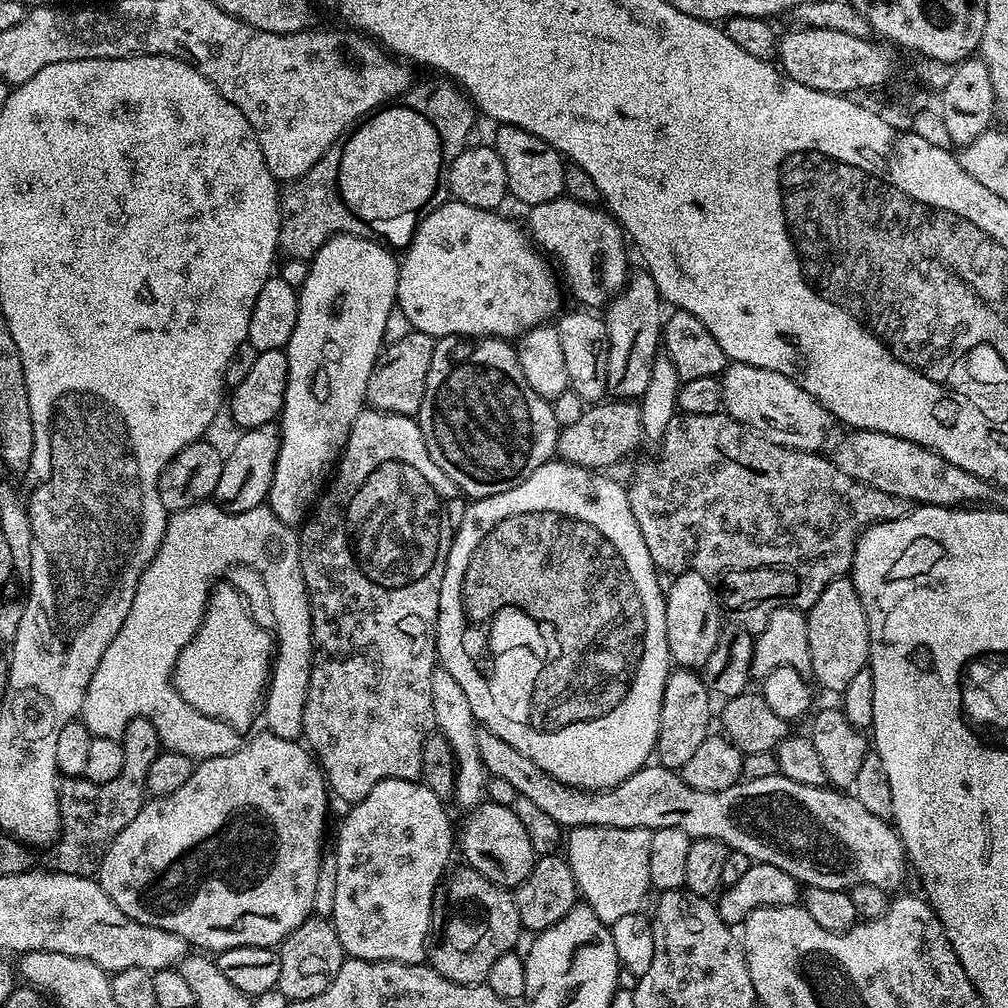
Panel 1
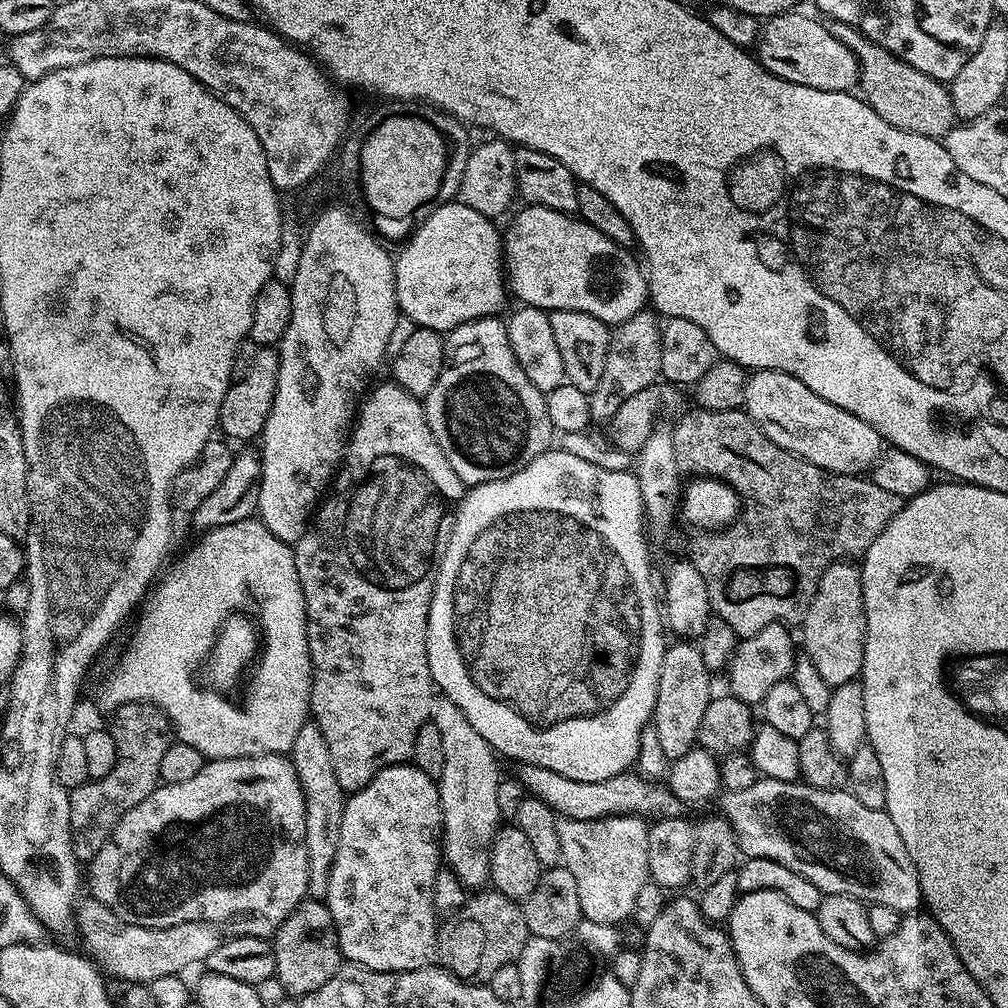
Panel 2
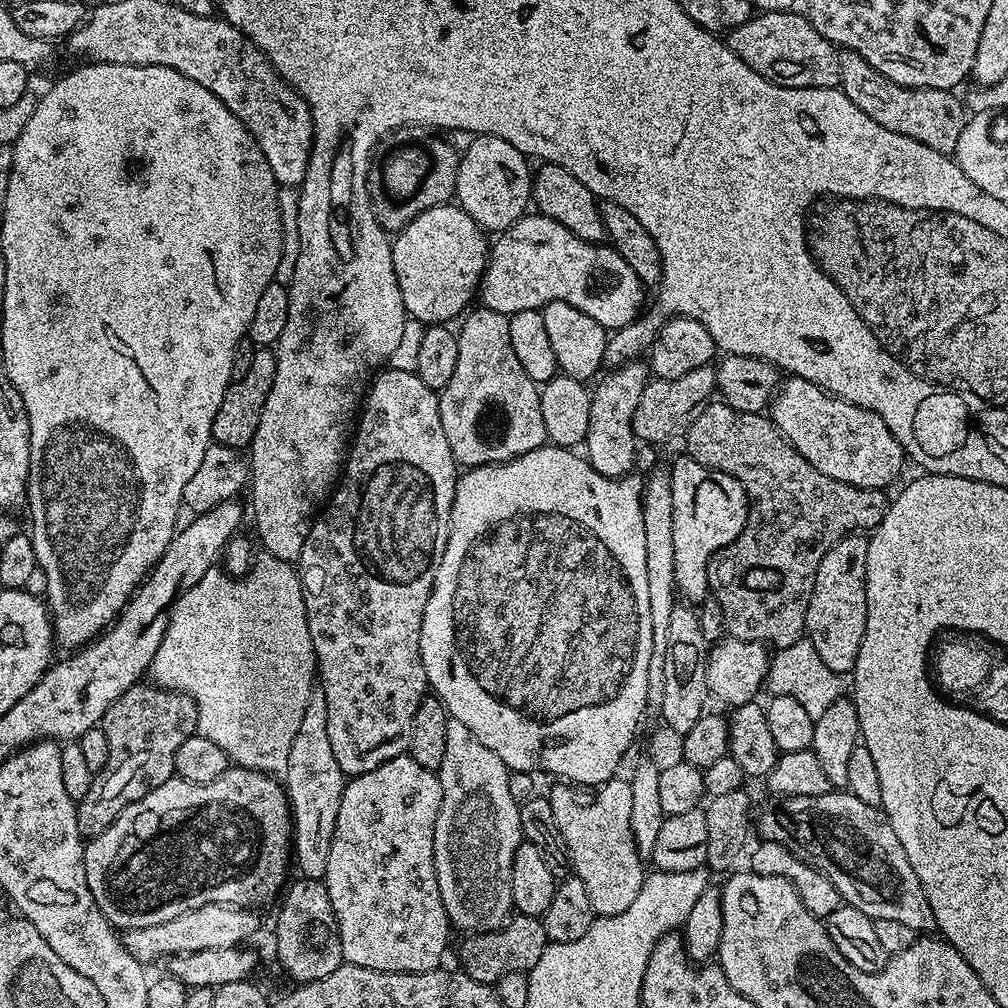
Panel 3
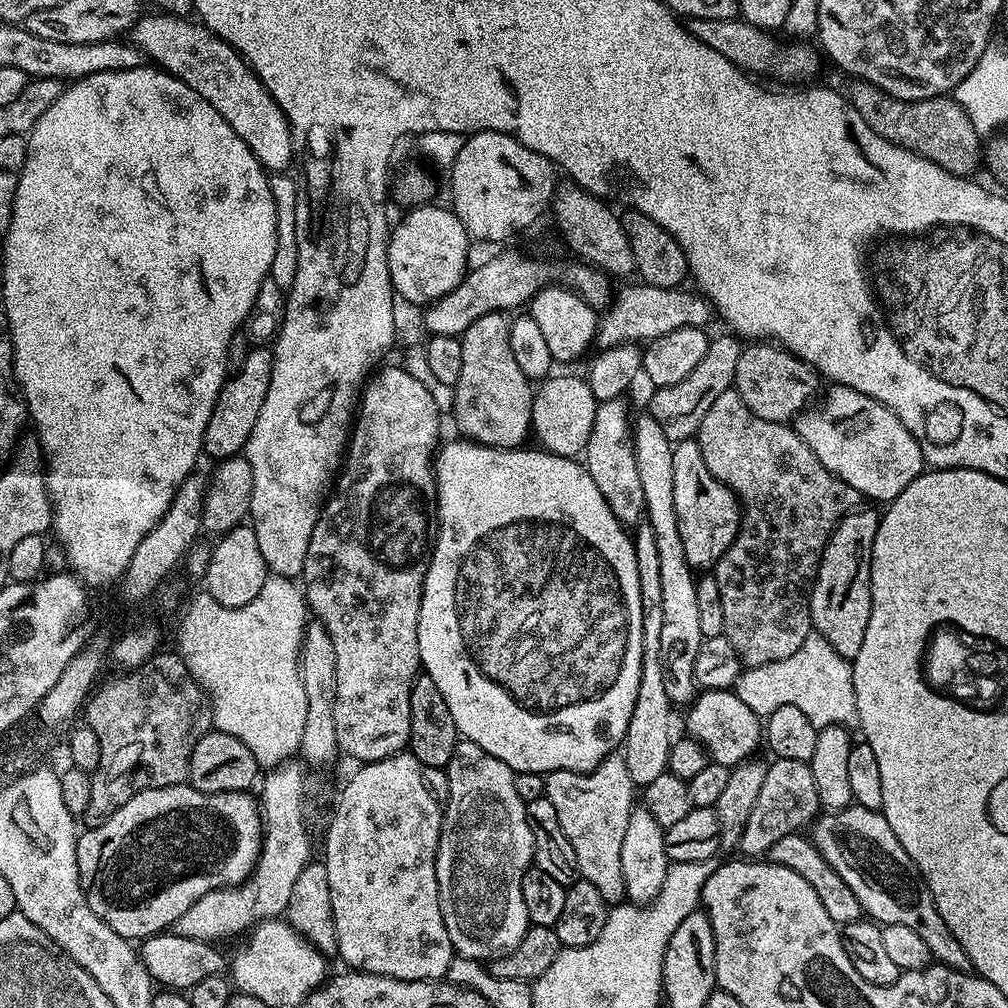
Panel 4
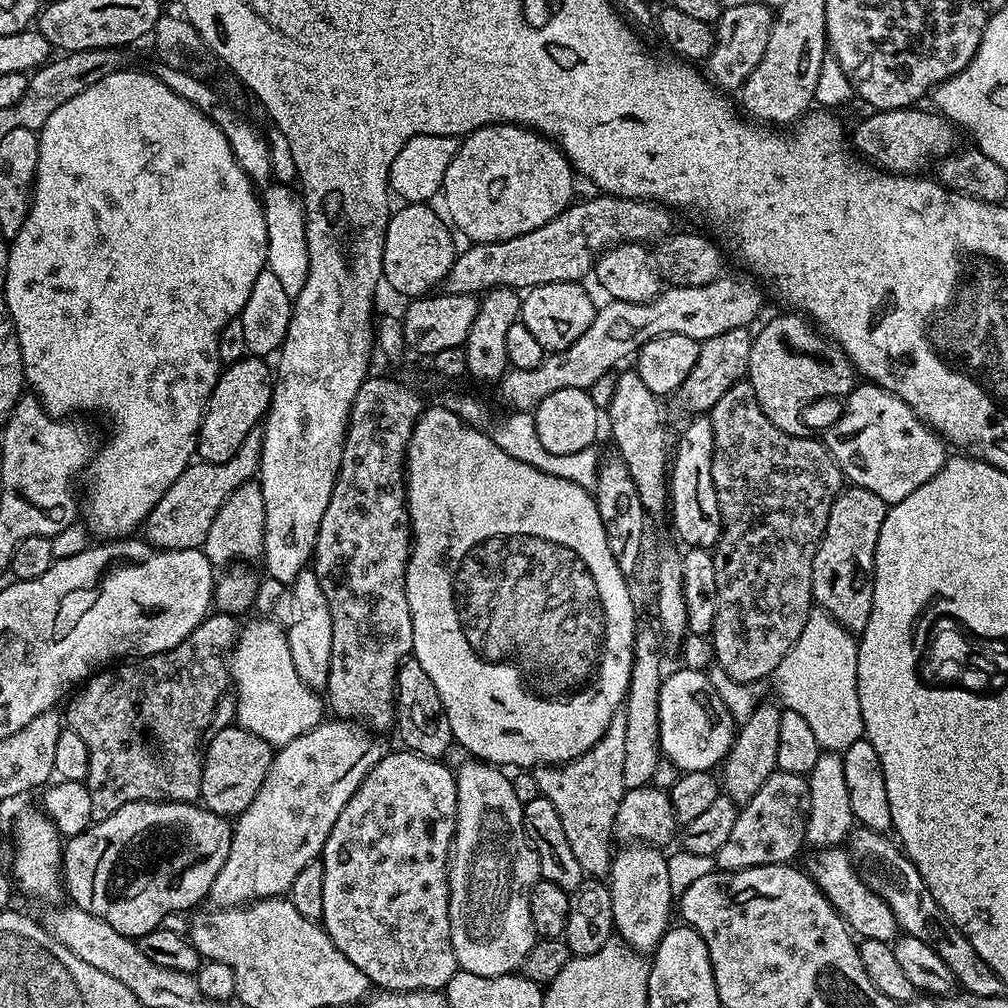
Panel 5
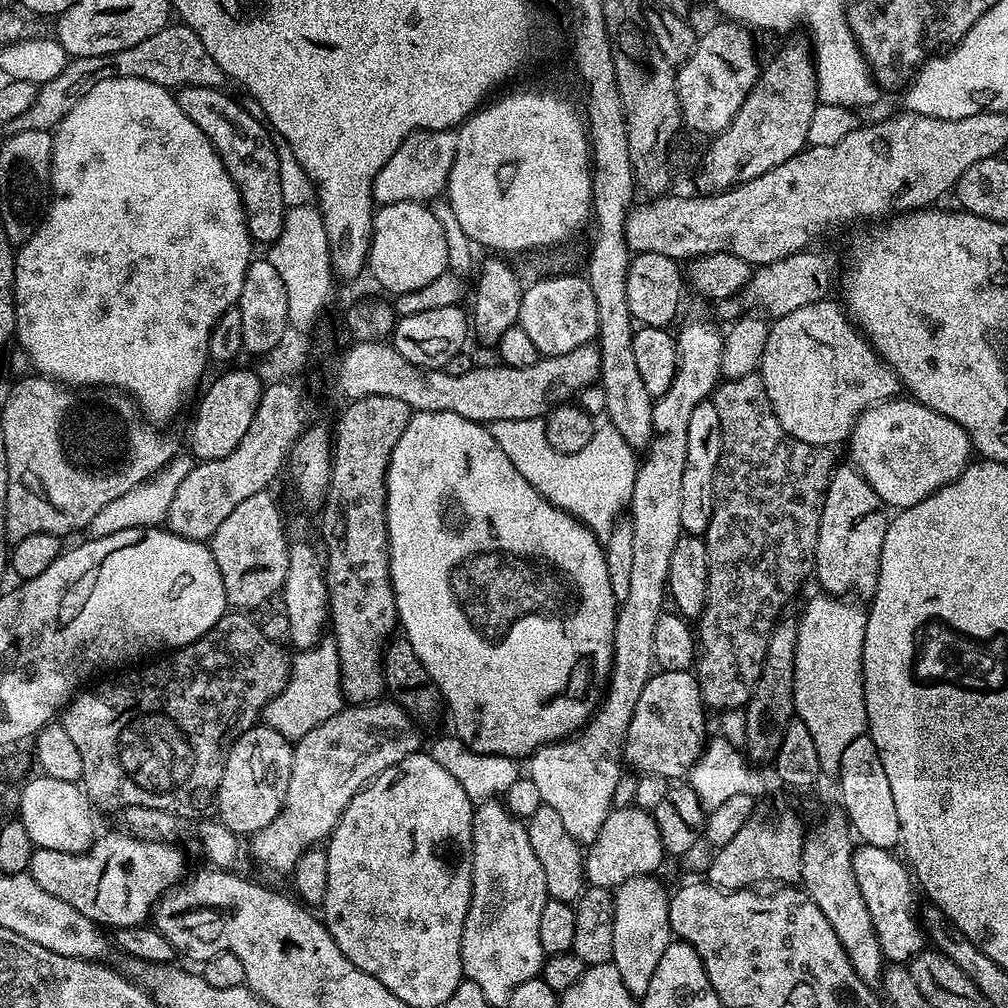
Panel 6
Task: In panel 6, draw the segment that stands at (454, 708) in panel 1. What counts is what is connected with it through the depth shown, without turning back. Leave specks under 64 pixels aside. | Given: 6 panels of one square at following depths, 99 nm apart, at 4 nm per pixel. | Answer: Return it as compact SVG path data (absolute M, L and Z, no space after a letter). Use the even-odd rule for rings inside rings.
M493 798L477 803L472 814L472 893L470 894L470 904L466 910L466 922L462 926L460 953L462 954L462 970L466 979L474 982L478 986L478 990L482 990L486 1002L490 1002L494 1006L503 1006L518 985L541 975L546 953L542 950L542 942L538 942L538 921L542 918L542 906L546 906L549 899L546 890L546 877L542 874L542 865L538 863L538 857L530 847L527 827L515 816L511 816L499 799Z

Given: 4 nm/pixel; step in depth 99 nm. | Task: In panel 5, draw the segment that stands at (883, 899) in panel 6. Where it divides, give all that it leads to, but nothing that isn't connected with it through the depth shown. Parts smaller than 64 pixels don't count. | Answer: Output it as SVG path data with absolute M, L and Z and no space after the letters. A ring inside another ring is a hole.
M837 846L812 854L806 865L806 871L820 888L820 892L832 904L832 909L844 919L845 924L857 937L865 940L877 940L892 944L898 936L898 925L890 906L866 886L866 882L857 872L855 863L843 847Z

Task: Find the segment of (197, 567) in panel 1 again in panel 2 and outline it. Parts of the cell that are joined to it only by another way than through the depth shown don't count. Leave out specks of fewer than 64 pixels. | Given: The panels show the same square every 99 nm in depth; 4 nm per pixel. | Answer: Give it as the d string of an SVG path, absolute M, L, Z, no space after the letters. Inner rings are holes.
M252 516L242 522L230 522L226 526L207 529L201 536L172 569L167 569L168 577L166 572L145 599L139 613L137 637L127 650L112 684L116 695L108 694L102 702L108 710L115 710L122 704L152 704L155 708L161 708L172 724L175 739L186 746L194 746L194 750L208 760L261 756L266 753L285 755L291 751L299 730L309 721L309 694L312 692L308 615L293 545L274 538L263 522ZM241 608L253 612L252 620L258 625L262 647L254 664L256 670L238 706L224 697L227 695L211 687L199 688L192 675L196 667L199 664L201 667L212 653L225 620L230 614L239 613Z

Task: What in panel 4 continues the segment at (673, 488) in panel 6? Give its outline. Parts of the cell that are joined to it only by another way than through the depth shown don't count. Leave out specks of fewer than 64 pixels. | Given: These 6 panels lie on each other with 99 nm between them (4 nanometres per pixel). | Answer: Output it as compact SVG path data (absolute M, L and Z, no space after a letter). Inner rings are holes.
M620 754L607 756L592 772L554 770L544 776L544 795L558 813L562 834L566 834L570 846L574 846L577 873L612 906L625 899L621 849L634 809L632 791L634 785Z

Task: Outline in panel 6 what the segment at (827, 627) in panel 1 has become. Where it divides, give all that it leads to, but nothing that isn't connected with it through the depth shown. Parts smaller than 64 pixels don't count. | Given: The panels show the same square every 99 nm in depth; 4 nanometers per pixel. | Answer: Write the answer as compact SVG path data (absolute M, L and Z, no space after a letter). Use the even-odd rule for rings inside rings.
M851 463L833 467L832 477L826 490L826 498L822 506L822 518L818 526L818 542L816 543L816 567L814 580L821 584L823 591L829 596L848 598L861 596L864 602L871 601L872 595L878 586L880 573L880 559L882 558L882 542L886 538L889 513L886 505L874 494L870 482Z

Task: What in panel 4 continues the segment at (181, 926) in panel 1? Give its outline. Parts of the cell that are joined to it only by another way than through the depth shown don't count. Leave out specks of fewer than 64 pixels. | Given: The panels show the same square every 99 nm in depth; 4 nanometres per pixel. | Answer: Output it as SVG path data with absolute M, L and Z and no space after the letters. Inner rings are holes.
M185 782L174 786L162 786L161 788L151 788L142 790L134 794L121 806L106 822L102 822L97 828L88 828L81 831L76 837L76 853L78 854L78 874L80 875L80 885L84 887L84 895L88 897L88 905L98 918L102 918L122 938L136 942L145 936L154 936L158 932L171 929L198 898L202 898L208 892L213 892L215 888L227 888L244 883L252 872L257 858L260 856L260 844L264 841L264 821L260 818L260 805L257 797L251 791L223 792L222 794L206 794L202 790L194 790L191 784Z

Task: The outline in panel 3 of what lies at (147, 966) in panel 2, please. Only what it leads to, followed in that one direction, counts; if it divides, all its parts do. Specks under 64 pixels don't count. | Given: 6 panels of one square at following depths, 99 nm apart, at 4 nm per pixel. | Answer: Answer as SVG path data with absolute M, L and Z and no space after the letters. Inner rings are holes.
M207 904L178 914L170 922L162 922L145 928L129 928L122 939L126 950L134 954L141 964L151 966L155 960L163 961L173 956L185 956L194 950L218 950L226 946L240 946L260 928L257 913L251 908L234 908L231 904Z

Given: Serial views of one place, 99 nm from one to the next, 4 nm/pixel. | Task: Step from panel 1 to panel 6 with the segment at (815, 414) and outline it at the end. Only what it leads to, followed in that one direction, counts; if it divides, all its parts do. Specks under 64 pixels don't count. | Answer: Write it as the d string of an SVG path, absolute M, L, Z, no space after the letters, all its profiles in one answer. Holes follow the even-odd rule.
M893 398L867 408L846 441L847 459L870 482L889 509L909 508L957 480L974 456L972 439L958 422L911 398Z

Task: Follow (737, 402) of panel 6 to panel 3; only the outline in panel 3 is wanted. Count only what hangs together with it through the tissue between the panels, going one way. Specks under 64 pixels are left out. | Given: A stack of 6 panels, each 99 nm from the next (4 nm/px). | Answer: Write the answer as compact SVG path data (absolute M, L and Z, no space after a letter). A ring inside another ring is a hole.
M709 402L700 414L693 422L693 426L686 435L686 441L688 441L688 448L686 448L687 455L693 456L698 462L702 462L702 466L707 468L713 468L718 470L722 474L730 474L733 478L740 482L740 485L746 490L748 495L748 503L750 505L750 515L746 526L742 530L742 534L738 534L738 538L734 542L730 542L722 550L712 553L712 561L708 567L708 587L711 595L715 596L716 601L722 606L722 610L726 614L726 632L729 636L736 636L740 640L759 640L765 645L773 646L777 649L790 646L796 640L801 639L805 635L804 631L804 610L805 605L800 602L807 601L808 596L812 593L812 587L814 586L814 578L816 577L816 571L818 566L822 562L822 558L826 558L826 554L831 550L838 541L847 536L855 536L857 534L871 533L882 522L882 518L886 514L890 500L889 497L884 497L885 493L879 488L859 488L858 486L850 486L846 482L838 482L837 480L831 480L826 474L822 474L818 470L814 470L814 466L810 466L810 462L806 462L806 458L802 458L802 454L798 454L798 450L794 450L791 444L788 443L788 439L778 429L775 424L767 415L759 412L739 412L734 410L729 404L723 402ZM759 568L769 568L772 571L772 577L768 579L770 586L776 588L784 587L785 590L790 590L790 595L794 597L798 603L794 606L794 614L784 612L783 618L779 616L780 608L764 608L755 612L750 610L748 605L745 604L746 598L746 586L752 584L750 578L751 572L758 571Z

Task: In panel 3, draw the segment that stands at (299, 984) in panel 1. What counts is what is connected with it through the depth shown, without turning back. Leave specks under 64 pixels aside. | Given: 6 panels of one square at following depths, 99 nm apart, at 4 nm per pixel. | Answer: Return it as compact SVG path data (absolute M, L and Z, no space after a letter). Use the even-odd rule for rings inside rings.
M294 880L287 885L279 901L280 913L276 916L276 956L296 982L309 984L326 978L326 974L334 974L334 970L345 963L345 958L334 906L323 880Z

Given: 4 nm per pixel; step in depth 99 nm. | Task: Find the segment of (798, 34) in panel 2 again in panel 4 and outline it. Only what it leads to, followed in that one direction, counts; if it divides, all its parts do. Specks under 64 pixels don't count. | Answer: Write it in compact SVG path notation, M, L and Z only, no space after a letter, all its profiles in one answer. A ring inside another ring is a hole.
M706 18L705 20L688 20L686 24L687 30L694 38L698 38L698 42L702 42L706 46L710 46L710 50L718 50L718 54L722 54L737 68L748 74L756 74L752 72L768 71L770 75L777 76L780 80L808 80L804 82L812 82L816 75L820 72L820 60L822 56L815 47L811 48L808 42L788 42L792 44L779 44L775 39L775 35L766 33L761 28L750 26L742 19L735 20L719 20L718 18Z

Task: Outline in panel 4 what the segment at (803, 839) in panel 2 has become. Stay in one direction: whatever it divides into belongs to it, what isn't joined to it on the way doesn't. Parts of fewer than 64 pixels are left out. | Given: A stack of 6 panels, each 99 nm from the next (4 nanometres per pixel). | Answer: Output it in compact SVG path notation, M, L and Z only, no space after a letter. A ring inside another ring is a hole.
M857 804L848 805L837 812L823 813L810 828L810 839L816 845L816 849L824 855L826 862L834 866L838 878L854 890L854 898L858 898L860 907L865 917L871 918L875 923L901 924L909 930L915 930L926 942L931 959L938 964L945 964L959 972L972 972L970 958L966 958L966 950L958 943L958 938L950 934L950 926L942 922L942 914L938 914L938 906L934 906L934 898L930 890L924 885L924 879L920 871L914 866L910 854L906 854L901 842L894 835L894 830L886 821L884 814L879 809L862 807Z

